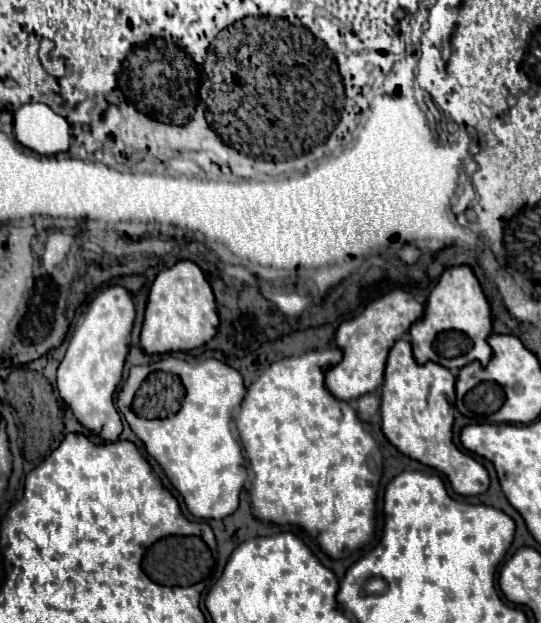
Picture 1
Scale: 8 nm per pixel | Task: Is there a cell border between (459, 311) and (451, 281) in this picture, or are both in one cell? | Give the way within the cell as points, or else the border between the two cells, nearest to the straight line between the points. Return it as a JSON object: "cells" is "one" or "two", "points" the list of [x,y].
{"cells":"one","points":[[447,296]]}

